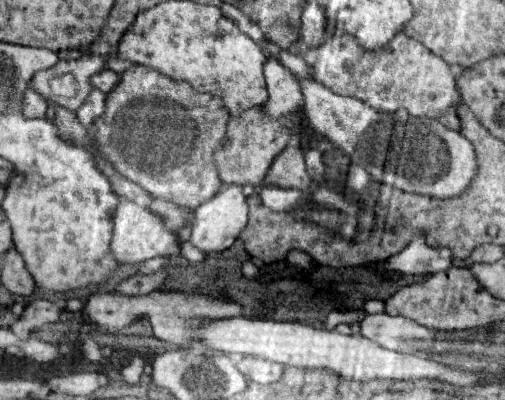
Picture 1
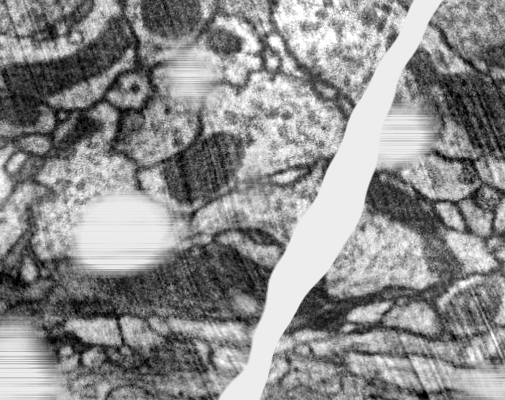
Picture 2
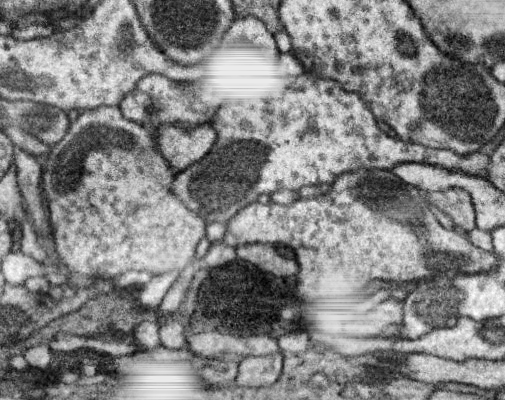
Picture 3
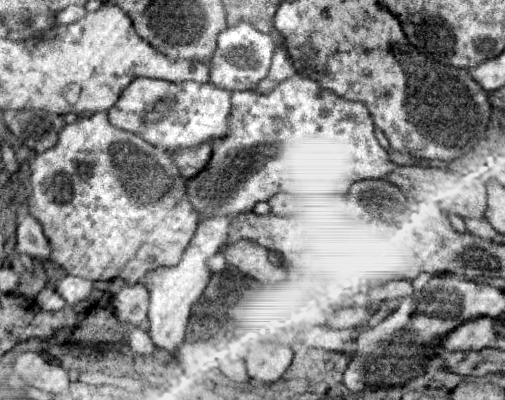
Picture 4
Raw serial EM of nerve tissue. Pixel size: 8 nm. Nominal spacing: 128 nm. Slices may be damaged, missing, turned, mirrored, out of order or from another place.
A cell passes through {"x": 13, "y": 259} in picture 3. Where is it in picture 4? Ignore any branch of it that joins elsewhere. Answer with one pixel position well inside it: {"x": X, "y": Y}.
{"x": 6, "y": 281}

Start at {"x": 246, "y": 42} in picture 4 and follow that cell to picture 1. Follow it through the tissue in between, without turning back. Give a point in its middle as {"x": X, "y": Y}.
{"x": 188, "y": 42}

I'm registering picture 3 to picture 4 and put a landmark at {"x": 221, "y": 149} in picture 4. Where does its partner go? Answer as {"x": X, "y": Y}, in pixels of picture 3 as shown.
{"x": 230, "y": 143}

